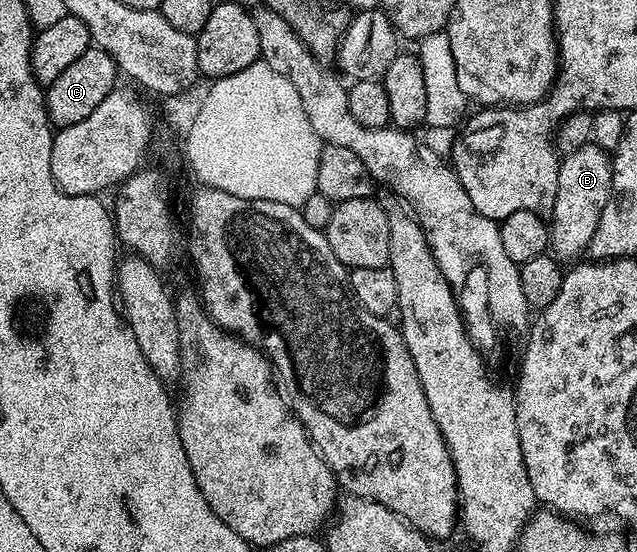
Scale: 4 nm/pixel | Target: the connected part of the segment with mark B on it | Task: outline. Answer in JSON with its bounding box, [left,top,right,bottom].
[550,141,614,261]

